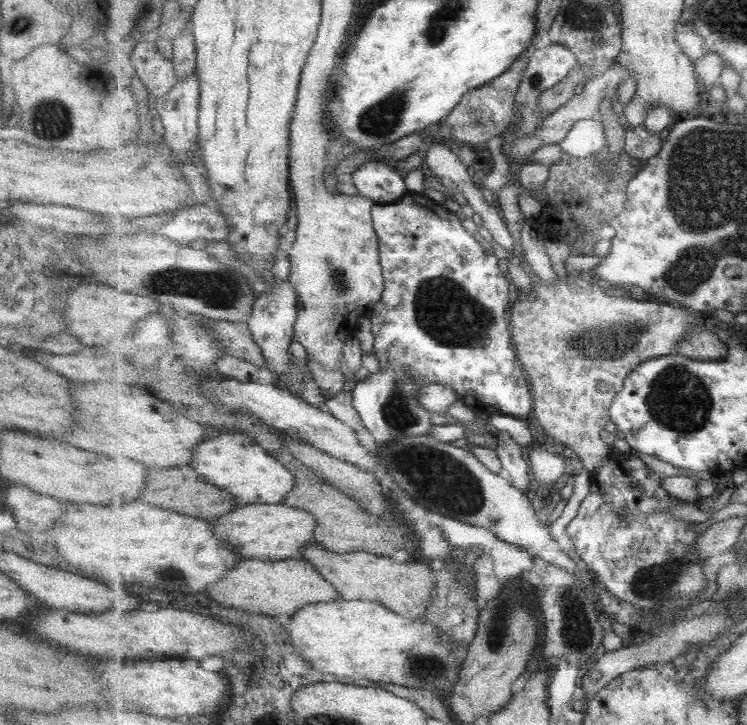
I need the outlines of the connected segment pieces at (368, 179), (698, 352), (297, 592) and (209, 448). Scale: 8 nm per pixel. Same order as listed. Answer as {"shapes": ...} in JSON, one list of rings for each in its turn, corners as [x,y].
{"shapes":[[[[370,160],[354,172],[354,186],[377,204],[395,204],[409,192],[396,164],[397,161],[393,160]]],[[[698,325],[687,335],[687,339],[677,345],[675,352],[681,352],[683,356],[691,356],[695,360],[713,361],[724,360],[729,354],[729,348],[713,330]]],[[[300,557],[280,561],[243,560],[233,570],[229,570],[221,582],[211,584],[207,596],[227,608],[241,608],[265,616],[293,616],[307,604],[329,602],[340,596],[333,584],[323,580],[315,568],[314,564]]],[[[237,431],[216,433],[198,444],[191,463],[204,480],[230,492],[238,506],[279,504],[293,490],[296,477],[271,453],[267,453],[251,436]]]]}

